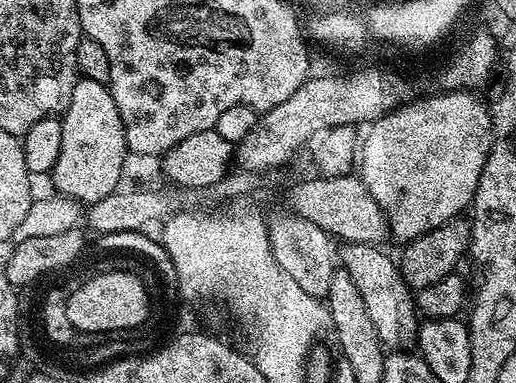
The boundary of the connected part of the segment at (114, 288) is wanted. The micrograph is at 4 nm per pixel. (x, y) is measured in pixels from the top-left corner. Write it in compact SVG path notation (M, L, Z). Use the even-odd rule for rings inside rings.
M104 272L93 274L76 292L67 296L66 314L70 325L77 333L107 336L108 332L118 330L127 333L131 327L144 327L148 322L150 294L146 285L130 272Z

